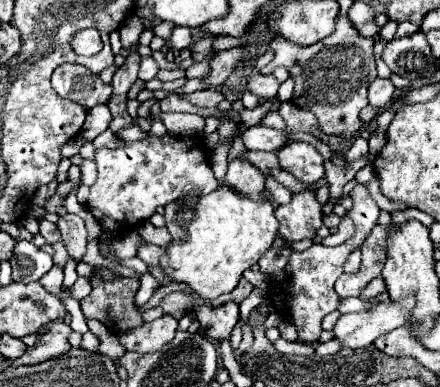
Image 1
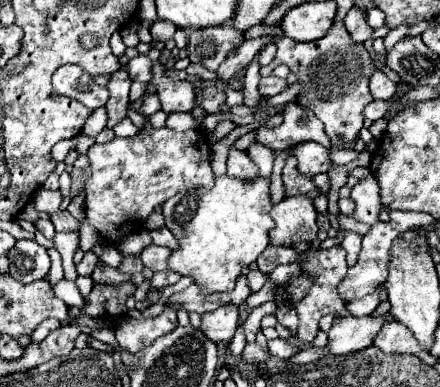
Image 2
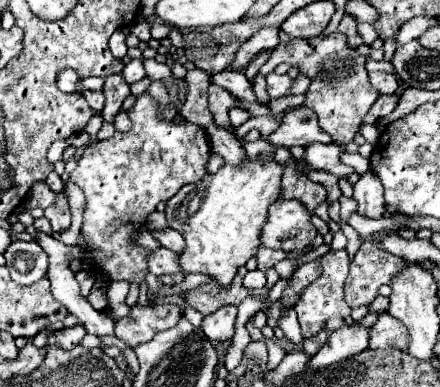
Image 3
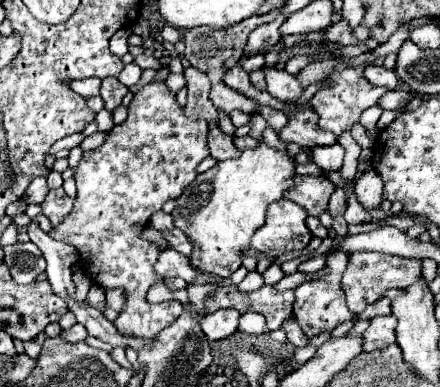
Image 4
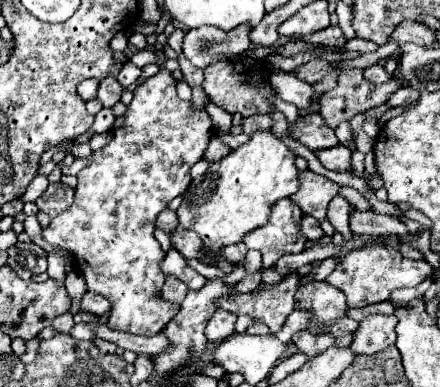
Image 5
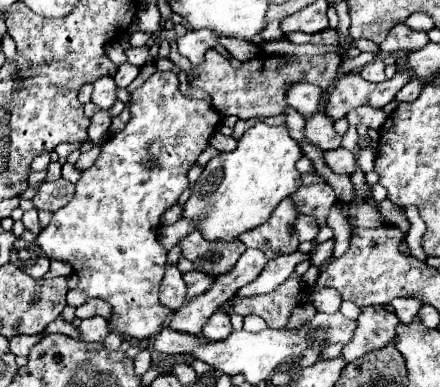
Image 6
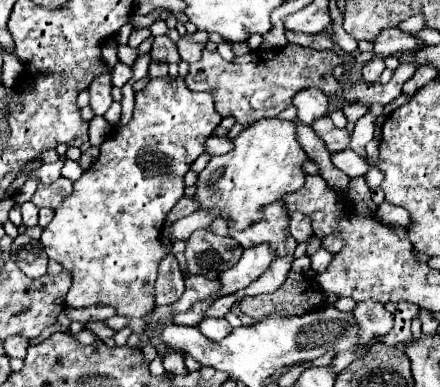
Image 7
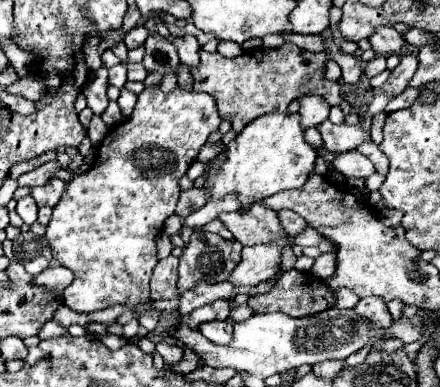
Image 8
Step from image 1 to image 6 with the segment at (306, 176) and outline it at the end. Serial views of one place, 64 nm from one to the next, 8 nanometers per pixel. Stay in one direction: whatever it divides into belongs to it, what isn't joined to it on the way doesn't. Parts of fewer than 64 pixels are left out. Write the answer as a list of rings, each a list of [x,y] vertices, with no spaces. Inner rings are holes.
[[[336,148],[332,152],[326,152],[326,164],[338,172],[338,174],[348,174],[352,176],[356,172],[356,158],[350,150],[344,150],[344,148]]]

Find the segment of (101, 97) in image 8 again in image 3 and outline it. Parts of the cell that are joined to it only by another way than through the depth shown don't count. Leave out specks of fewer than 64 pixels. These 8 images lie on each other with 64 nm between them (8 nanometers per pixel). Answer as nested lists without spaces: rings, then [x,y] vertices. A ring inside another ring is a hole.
[[[120,74],[116,76],[108,76],[106,82],[104,82],[104,96],[106,96],[106,106],[102,110],[102,116],[108,120],[108,122],[114,122],[114,116],[118,114],[118,110],[122,108],[122,102],[124,98],[130,94],[128,90],[128,84],[124,84],[124,78]]]

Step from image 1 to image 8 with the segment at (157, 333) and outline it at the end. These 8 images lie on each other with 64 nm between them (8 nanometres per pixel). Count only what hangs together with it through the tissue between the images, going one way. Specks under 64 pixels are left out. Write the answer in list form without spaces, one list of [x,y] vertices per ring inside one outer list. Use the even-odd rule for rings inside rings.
[[[152,86],[138,96],[132,116],[110,128],[96,148],[92,168],[66,184],[46,230],[54,258],[74,272],[74,282],[64,290],[64,304],[68,308],[80,314],[90,314],[124,302],[132,310],[150,296],[148,282],[154,266],[158,264],[156,236],[162,232],[164,220],[174,214],[180,196],[178,180],[186,174],[208,136],[218,130],[220,122],[222,118],[218,114],[216,100],[210,94],[182,92],[180,88],[170,94],[162,94],[156,86]]]

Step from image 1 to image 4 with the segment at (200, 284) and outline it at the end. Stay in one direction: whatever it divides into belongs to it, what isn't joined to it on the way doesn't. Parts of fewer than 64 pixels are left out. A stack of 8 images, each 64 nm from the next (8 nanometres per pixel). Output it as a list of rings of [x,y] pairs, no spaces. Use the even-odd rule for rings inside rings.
[[[262,140],[256,148],[246,148],[238,158],[218,162],[208,172],[196,176],[196,180],[176,198],[172,212],[176,228],[188,232],[194,242],[190,264],[196,270],[216,274],[220,278],[232,276],[242,264],[240,252],[248,248],[252,232],[264,224],[264,212],[268,204],[280,200],[284,192],[294,188],[294,158],[284,152],[266,146]]]

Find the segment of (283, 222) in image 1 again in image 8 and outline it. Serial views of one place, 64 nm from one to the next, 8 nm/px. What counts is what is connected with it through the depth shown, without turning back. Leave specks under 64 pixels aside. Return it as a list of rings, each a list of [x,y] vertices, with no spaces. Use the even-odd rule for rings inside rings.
[[[258,202],[252,204],[248,210],[222,212],[218,218],[244,246],[276,240],[276,236],[284,234],[276,212]]]

